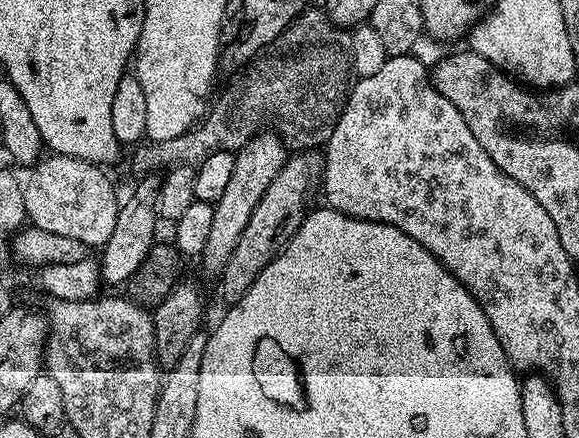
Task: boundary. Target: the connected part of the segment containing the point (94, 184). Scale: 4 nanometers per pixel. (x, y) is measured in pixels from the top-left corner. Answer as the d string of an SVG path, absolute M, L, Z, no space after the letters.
M51 154L50 159L43 158L33 168L30 180L25 180L22 192L24 215L33 226L44 229L48 233L60 233L60 237L72 237L75 241L84 241L87 249L101 249L106 246L108 237L116 229L116 217L120 206L120 198L114 187L97 163L89 163L76 157Z

